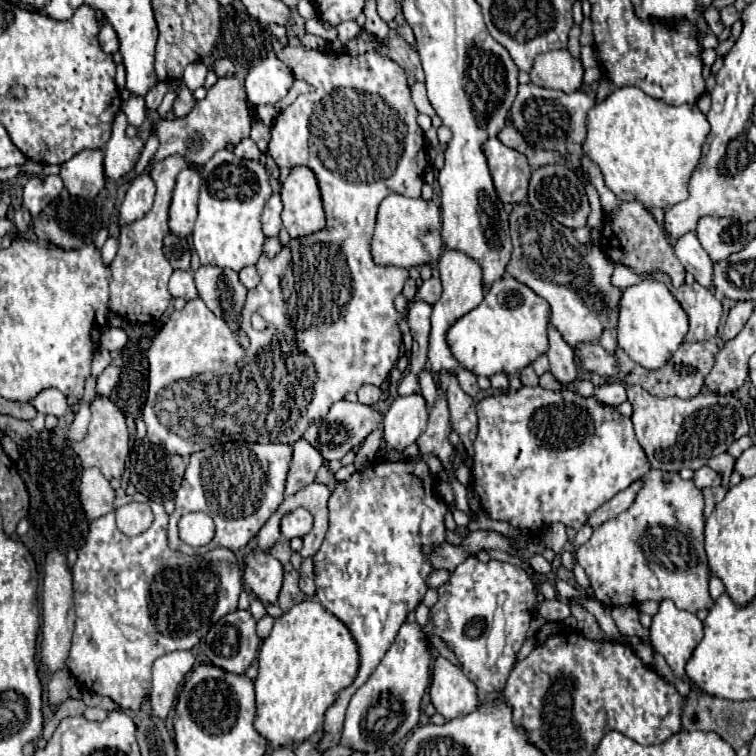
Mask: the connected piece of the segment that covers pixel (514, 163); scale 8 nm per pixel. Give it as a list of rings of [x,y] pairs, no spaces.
[[[498,139],[484,143],[484,153],[490,165],[490,173],[496,185],[496,193],[502,203],[526,203],[528,181],[532,169],[524,155],[516,149],[506,147]]]

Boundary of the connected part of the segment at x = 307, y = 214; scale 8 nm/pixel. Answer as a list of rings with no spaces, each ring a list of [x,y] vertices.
[[[294,167],[282,183],[282,223],[292,239],[306,237],[326,225],[320,189],[308,167]]]

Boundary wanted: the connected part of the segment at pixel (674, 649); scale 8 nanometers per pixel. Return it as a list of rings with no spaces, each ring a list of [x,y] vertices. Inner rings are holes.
[[[670,599],[660,603],[660,609],[652,619],[650,639],[678,679],[690,681],[684,667],[702,635],[702,621],[694,613],[680,611]]]

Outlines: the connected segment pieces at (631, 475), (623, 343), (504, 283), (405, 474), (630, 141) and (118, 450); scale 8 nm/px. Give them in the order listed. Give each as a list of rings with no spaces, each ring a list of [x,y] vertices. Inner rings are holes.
[[[536,385],[520,387],[516,393],[488,395],[476,403],[476,415],[478,435],[470,489],[490,519],[508,521],[530,539],[542,539],[546,529],[558,521],[578,531],[592,511],[650,471],[640,443],[636,443],[632,419],[620,415],[616,407],[596,401],[596,397],[582,397],[566,387],[552,391]]]
[[[646,279],[636,285],[630,285],[622,291],[620,297],[620,315],[618,315],[618,347],[622,347],[630,359],[648,369],[662,367],[678,345],[684,341],[688,331],[688,315],[676,303],[668,285],[656,279]]]
[[[504,273],[502,279],[498,279],[490,287],[490,291],[478,307],[474,307],[450,325],[450,329],[446,331],[446,341],[454,359],[474,375],[516,375],[526,365],[534,363],[538,355],[546,353],[548,321],[548,303],[542,297],[538,297],[530,287]]]
[[[378,461],[362,471],[356,471],[348,481],[338,483],[328,501],[330,525],[320,551],[314,555],[316,599],[326,611],[336,615],[348,627],[358,647],[360,665],[352,685],[340,691],[332,707],[328,707],[328,711],[324,713],[324,733],[320,735],[320,739],[316,739],[316,747],[320,749],[320,753],[328,751],[340,741],[344,713],[350,697],[372,675],[380,659],[386,655],[388,647],[394,643],[400,625],[406,621],[406,615],[414,611],[414,607],[422,601],[424,593],[428,591],[426,577],[434,569],[424,555],[424,547],[444,543],[444,513],[448,509],[448,505],[442,499],[438,499],[438,495],[434,495],[436,483],[438,479],[430,475],[428,465],[424,461]]]
[[[620,87],[608,99],[596,103],[588,113],[588,133],[584,141],[584,153],[592,161],[596,161],[602,169],[606,185],[614,191],[614,195],[622,201],[640,201],[646,209],[652,207],[672,207],[688,197],[688,179],[696,169],[702,145],[710,131],[710,123],[706,115],[698,109],[698,105],[668,105],[660,99],[652,99],[638,87]]]
[[[100,395],[92,401],[90,411],[92,411],[92,421],[90,421],[88,437],[80,443],[72,443],[72,449],[80,457],[82,467],[98,467],[106,479],[114,479],[114,477],[118,479],[124,471],[124,463],[126,463],[128,451],[130,451],[124,415],[110,399],[100,397]]]

